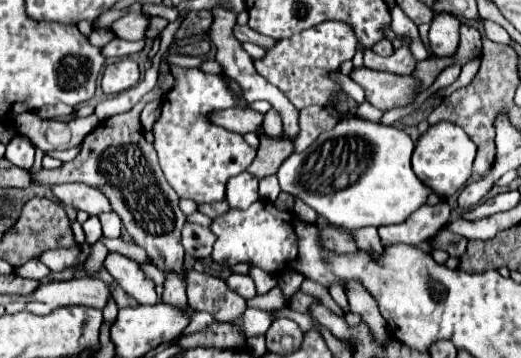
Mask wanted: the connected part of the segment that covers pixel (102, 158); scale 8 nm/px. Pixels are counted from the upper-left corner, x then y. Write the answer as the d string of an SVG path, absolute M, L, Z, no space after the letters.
M158 84L127 113L113 115L105 121L101 121L83 141L81 153L69 161L63 163L59 169L41 169L37 173L37 181L41 185L55 185L55 183L87 183L95 189L99 189L109 201L113 211L121 217L123 227L131 235L131 239L143 247L151 259L151 263L165 273L163 283L163 295L161 301L167 305L177 307L179 311L185 311L189 307L187 303L187 283L185 283L185 251L179 243L181 227L185 225L187 217L179 209L179 197L173 191L173 187L167 183L157 153L151 143L143 137L143 127L139 121L139 113L145 107L147 101L160 100L161 89Z

